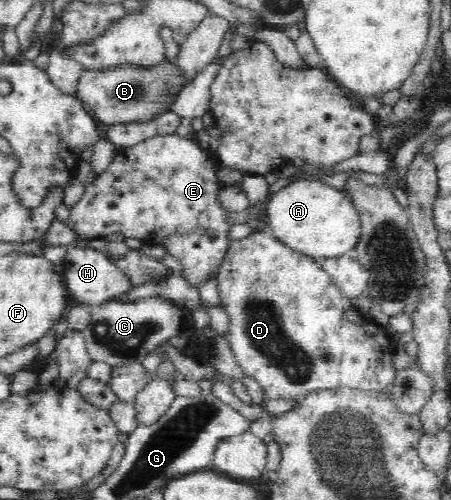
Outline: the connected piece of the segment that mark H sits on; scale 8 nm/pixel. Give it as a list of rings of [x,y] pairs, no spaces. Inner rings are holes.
[[[70,245],[61,263],[61,268],[66,287],[72,293],[72,297],[78,303],[86,303],[90,307],[116,299],[120,295],[128,295],[128,291],[132,291],[135,288],[131,277],[125,273],[124,269],[113,263],[108,255],[92,247],[74,249]]]

